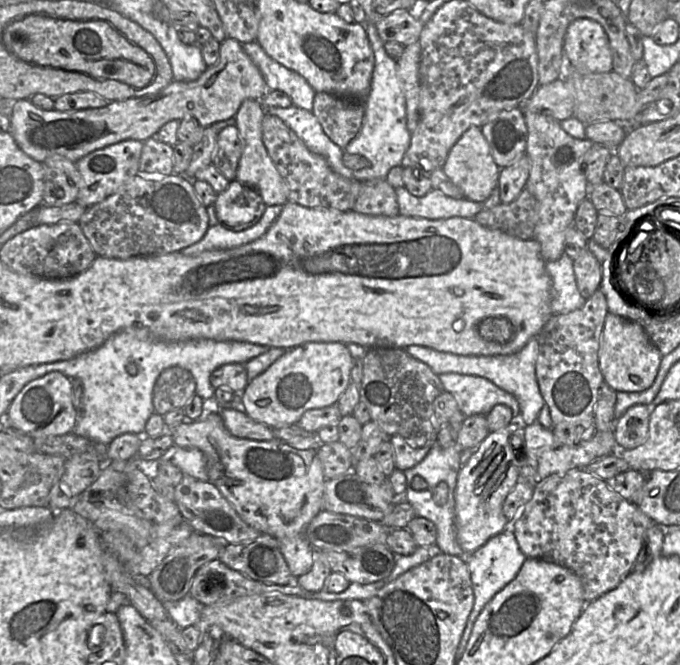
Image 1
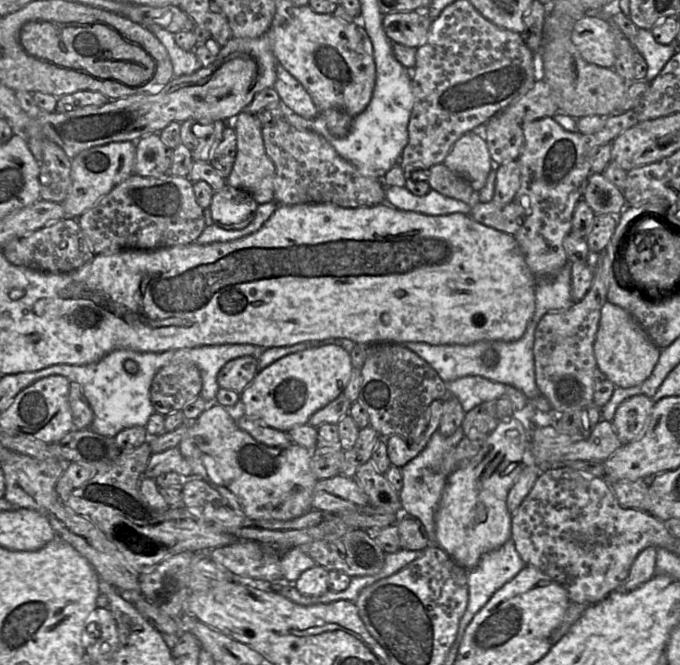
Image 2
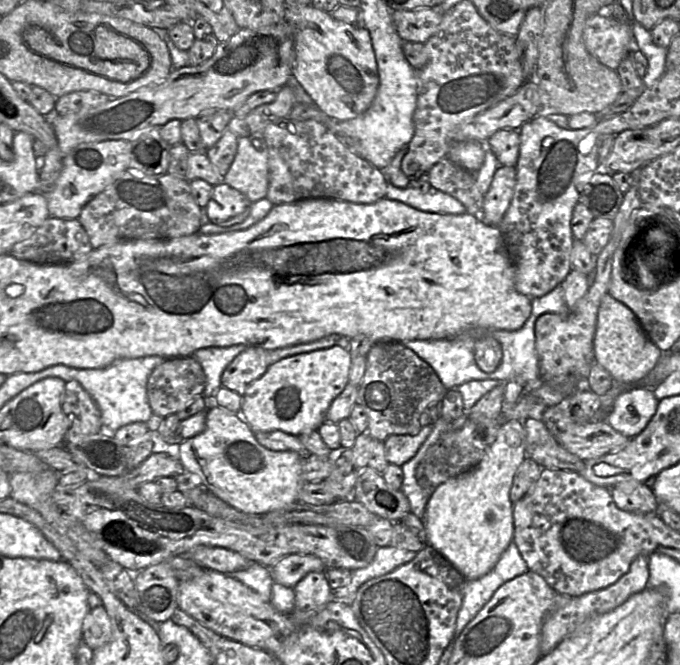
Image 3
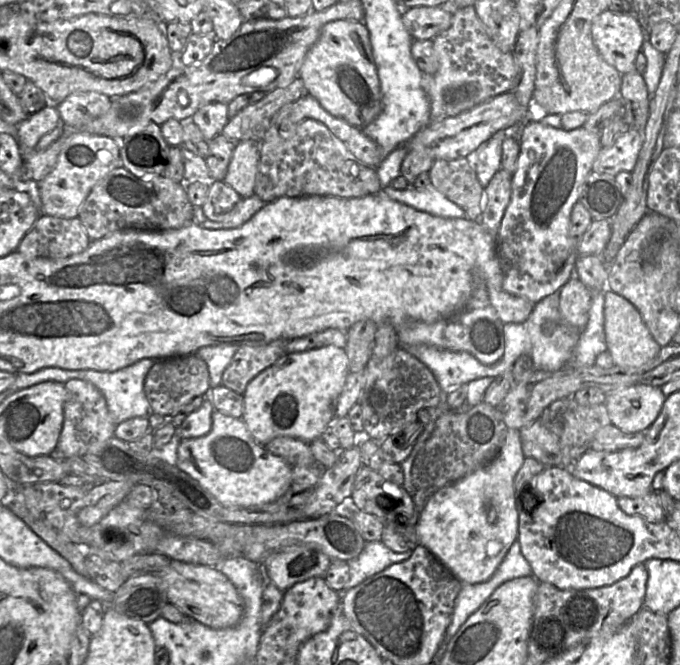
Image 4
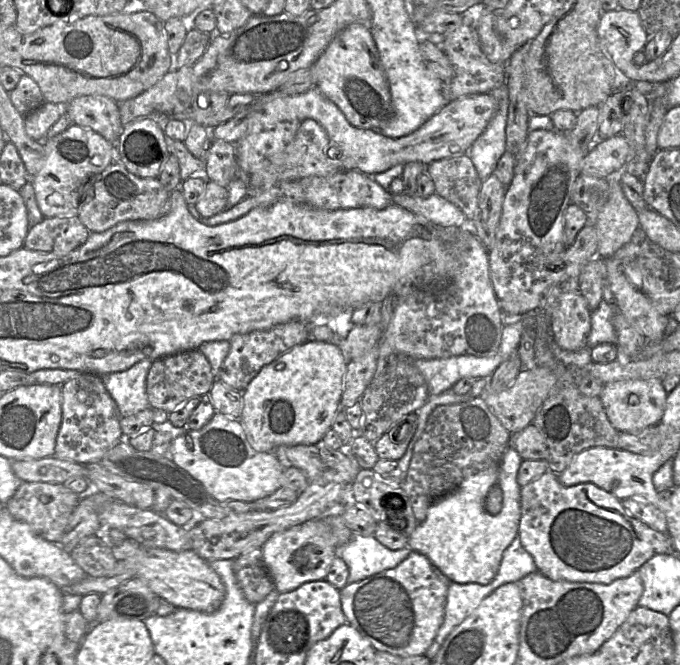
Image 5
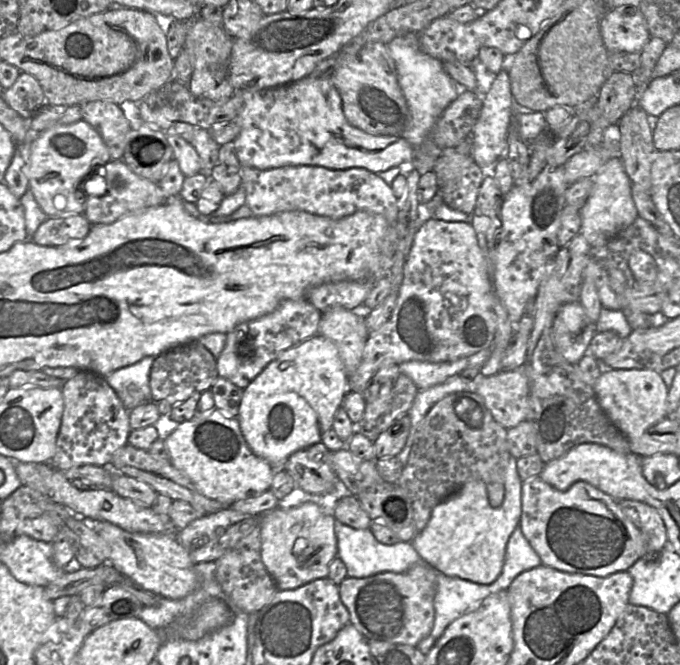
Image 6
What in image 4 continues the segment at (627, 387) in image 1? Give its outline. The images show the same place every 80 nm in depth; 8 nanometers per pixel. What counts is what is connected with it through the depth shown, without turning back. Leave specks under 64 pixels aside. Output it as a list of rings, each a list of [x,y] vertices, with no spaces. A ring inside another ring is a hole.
[[[605,290],[604,295],[604,332],[607,350],[612,356],[614,365],[624,368],[640,367],[660,351],[660,346],[653,339],[645,326],[639,312],[631,303],[616,293]]]

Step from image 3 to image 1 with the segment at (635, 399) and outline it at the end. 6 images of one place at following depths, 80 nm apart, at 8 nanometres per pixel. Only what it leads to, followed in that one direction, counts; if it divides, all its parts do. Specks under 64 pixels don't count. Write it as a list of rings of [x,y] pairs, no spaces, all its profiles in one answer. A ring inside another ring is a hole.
[[[638,404],[617,419],[613,433],[618,450],[634,449],[647,440],[649,415],[649,407]]]

